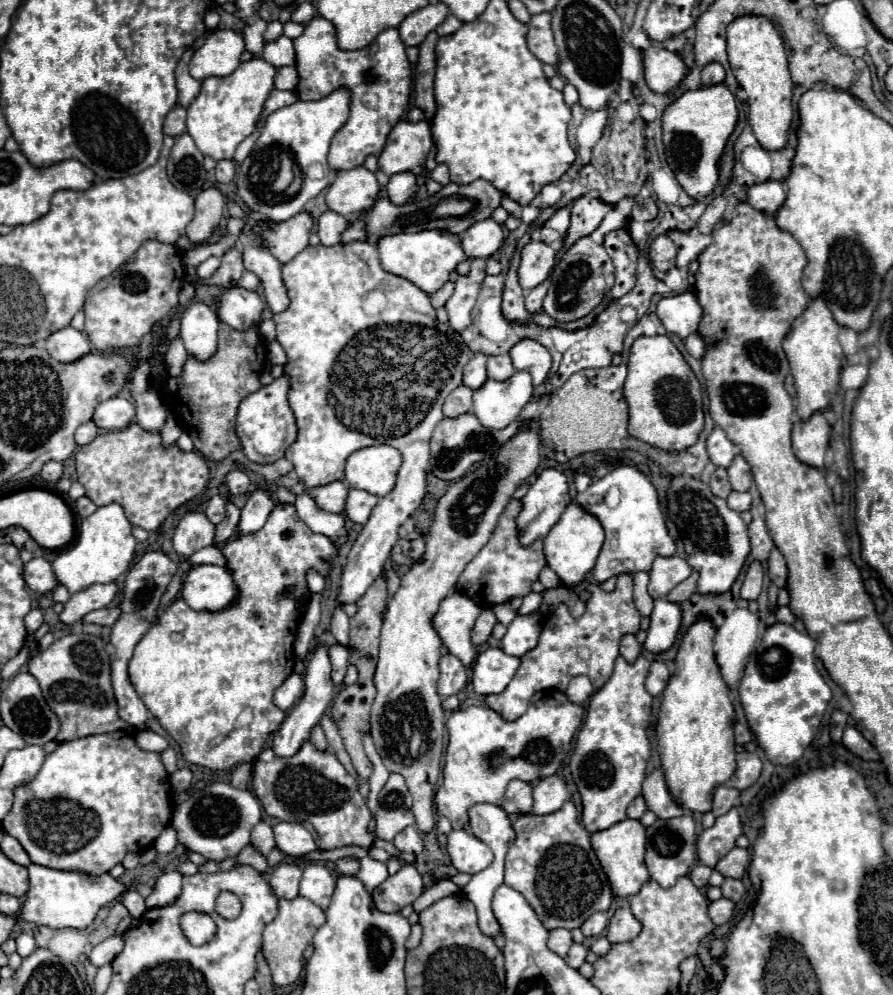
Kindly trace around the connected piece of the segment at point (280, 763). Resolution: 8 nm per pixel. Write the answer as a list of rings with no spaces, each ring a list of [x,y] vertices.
[[[308,740],[296,756],[280,758],[272,752],[272,748],[266,748],[258,758],[252,770],[252,786],[266,814],[284,822],[298,822],[312,828],[316,832],[312,836],[320,850],[370,846],[372,834],[368,832],[368,806],[358,792],[358,782],[344,770],[340,760],[330,750],[318,750]]]

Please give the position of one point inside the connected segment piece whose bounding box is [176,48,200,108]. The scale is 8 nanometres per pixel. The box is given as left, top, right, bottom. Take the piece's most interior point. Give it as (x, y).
(187, 87)

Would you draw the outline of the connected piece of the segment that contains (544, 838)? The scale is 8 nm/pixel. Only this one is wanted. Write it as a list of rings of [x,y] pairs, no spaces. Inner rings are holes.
[[[572,800],[564,802],[564,808],[548,816],[520,814],[512,828],[516,832],[516,840],[506,854],[504,882],[516,888],[528,900],[546,930],[580,928],[588,916],[594,912],[606,912],[610,908],[614,892],[590,846],[590,832],[582,826]],[[546,870],[550,876],[542,876]]]

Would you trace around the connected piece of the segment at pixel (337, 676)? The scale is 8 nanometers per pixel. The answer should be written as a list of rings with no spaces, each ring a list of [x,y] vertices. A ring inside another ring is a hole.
[[[334,644],[330,646],[328,652],[330,652],[330,662],[332,662],[332,682],[340,686],[348,670],[348,648],[342,644]]]

